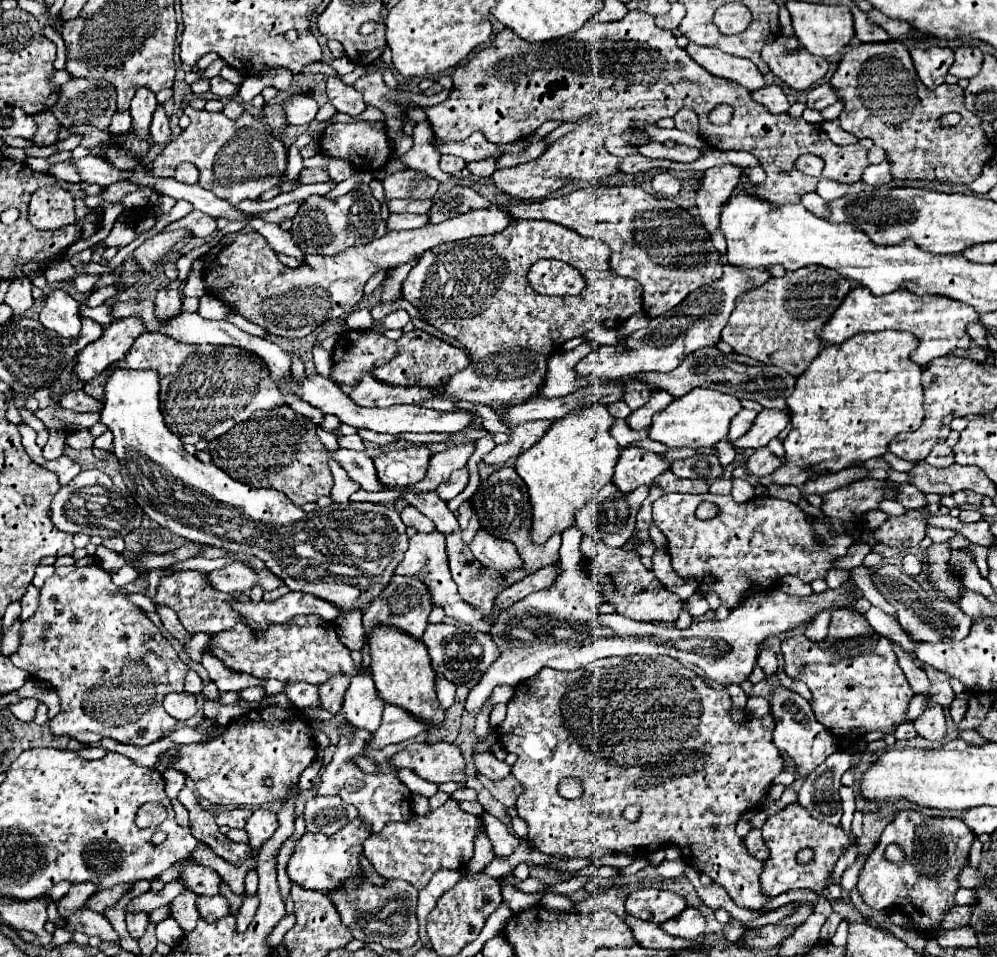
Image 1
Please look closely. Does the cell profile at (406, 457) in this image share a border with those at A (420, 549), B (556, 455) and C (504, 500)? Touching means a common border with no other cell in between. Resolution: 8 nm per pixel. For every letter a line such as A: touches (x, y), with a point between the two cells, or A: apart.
A: apart
B: apart
C: apart

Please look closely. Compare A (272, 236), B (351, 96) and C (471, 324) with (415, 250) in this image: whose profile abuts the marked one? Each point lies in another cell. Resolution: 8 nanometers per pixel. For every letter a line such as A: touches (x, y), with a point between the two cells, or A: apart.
A: touches (267, 241)
B: apart
C: touches (465, 238)

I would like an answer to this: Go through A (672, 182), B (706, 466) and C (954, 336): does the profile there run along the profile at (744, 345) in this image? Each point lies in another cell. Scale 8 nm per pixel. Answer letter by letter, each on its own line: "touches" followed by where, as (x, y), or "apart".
A: apart
B: apart
C: touches (830, 317)

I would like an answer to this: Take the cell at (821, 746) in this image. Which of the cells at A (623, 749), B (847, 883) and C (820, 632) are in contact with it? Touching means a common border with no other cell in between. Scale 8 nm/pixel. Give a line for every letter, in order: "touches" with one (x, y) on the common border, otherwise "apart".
A: touches (772, 733)
B: apart
C: apart

